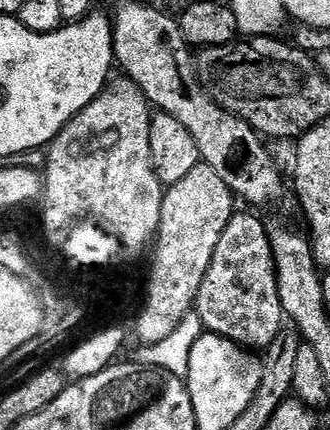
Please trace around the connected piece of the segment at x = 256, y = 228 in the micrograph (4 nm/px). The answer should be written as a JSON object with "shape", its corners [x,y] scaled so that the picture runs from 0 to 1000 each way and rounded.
{"shape":[[[718,495],[676,535],[600,677],[591,730],[636,779],[697,788],[745,812],[800,812],[852,781],[864,721],[845,700],[833,598],[806,512]]]}

